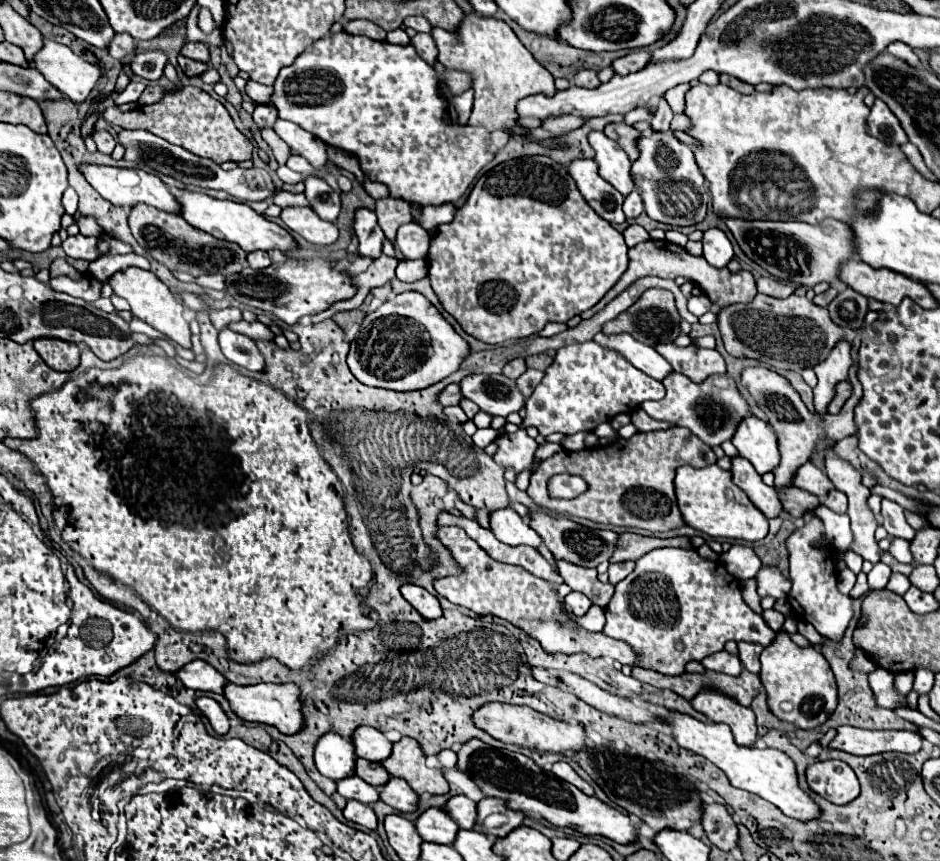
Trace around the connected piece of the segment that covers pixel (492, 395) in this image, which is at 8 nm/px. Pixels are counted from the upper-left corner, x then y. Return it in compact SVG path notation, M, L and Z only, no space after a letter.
M472 374L460 382L462 394L492 416L508 416L524 408L526 398L516 382L502 374Z

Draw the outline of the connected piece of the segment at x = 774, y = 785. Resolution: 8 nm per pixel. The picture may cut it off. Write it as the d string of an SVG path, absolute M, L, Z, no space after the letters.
M668 712L666 720L674 732L676 742L682 748L686 748L694 754L700 754L706 760L710 760L714 766L718 766L728 776L728 780L734 788L740 788L740 790L758 794L760 798L766 798L776 808L780 808L786 816L796 818L800 822L810 822L810 820L820 818L820 814L822 814L820 806L800 788L798 776L796 776L796 766L784 752L774 750L774 748L760 750L760 748L738 746L726 724L698 722L692 716L678 714L678 712Z

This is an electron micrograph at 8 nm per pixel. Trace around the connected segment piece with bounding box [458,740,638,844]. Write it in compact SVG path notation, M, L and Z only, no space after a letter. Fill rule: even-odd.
M470 740L462 744L458 752L458 768L466 772L482 788L486 796L494 796L478 802L478 830L482 830L484 818L490 814L500 812L508 816L508 824L502 828L496 828L496 838L504 838L508 836L508 832L516 830L526 818L524 812L528 814L538 812L550 824L578 830L584 836L604 836L618 844L632 844L638 840L638 828L632 824L628 814L622 814L616 808L610 808L608 804L600 802L596 796L584 796L584 792L580 792L576 786L542 770L532 758L524 754L510 752L510 750L496 750L480 740ZM516 810L522 810L522 812L516 812Z

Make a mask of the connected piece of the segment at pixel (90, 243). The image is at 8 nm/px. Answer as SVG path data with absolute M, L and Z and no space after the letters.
M82 234L68 236L62 242L62 248L64 248L66 256L80 258L80 260L88 260L88 262L94 262L94 260L98 260L102 256L98 252L98 238L86 238Z

